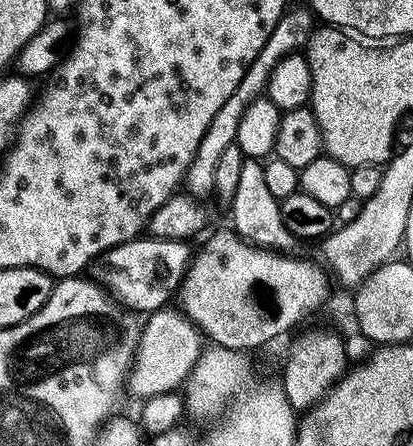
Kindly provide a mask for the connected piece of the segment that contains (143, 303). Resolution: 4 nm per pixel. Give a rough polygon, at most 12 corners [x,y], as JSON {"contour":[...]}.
{"contour":[[128,240],[91,273],[114,301],[152,314],[178,295],[184,240]]}

